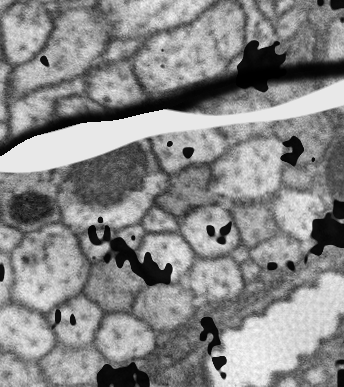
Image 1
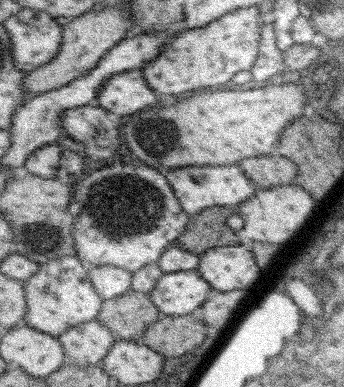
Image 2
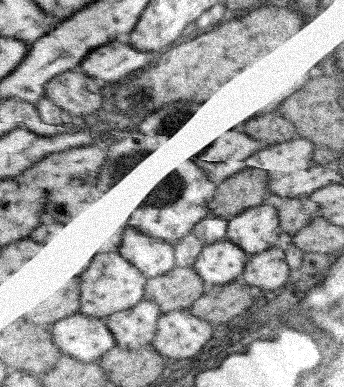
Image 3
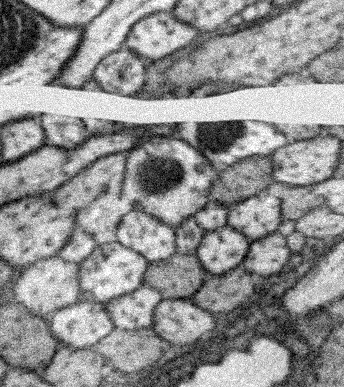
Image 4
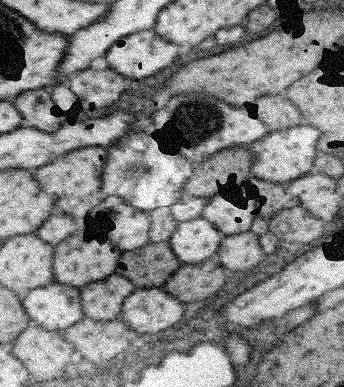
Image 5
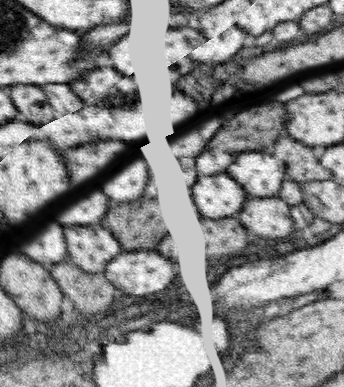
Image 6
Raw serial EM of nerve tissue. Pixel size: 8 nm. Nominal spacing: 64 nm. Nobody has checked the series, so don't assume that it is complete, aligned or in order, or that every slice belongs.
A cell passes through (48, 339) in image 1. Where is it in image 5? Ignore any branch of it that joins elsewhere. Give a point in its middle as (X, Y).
(56, 307)

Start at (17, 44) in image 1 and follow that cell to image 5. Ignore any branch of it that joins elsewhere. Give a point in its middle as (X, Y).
(40, 4)

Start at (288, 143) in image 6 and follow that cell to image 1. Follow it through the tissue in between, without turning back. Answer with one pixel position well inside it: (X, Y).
(254, 222)

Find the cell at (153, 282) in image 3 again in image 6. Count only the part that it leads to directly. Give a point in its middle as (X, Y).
(146, 225)

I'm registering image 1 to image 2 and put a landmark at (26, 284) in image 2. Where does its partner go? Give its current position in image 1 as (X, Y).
(19, 252)

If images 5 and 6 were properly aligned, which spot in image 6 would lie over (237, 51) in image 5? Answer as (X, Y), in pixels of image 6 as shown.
(295, 50)

